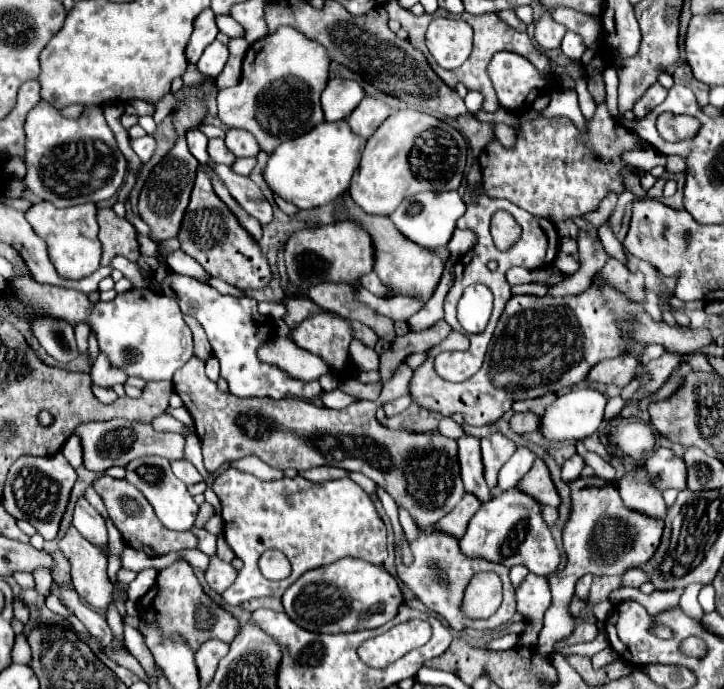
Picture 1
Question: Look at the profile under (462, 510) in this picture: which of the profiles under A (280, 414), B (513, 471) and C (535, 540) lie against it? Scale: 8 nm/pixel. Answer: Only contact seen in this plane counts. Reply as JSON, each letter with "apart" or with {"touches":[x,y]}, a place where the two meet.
{"A":{"touches":[451,510]},"B":"apart","C":{"touches":[469,520]}}

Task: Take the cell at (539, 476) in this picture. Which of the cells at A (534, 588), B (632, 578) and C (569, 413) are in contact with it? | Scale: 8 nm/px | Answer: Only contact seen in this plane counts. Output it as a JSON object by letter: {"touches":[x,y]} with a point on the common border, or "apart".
{"A":"apart","B":"apart","C":"apart"}

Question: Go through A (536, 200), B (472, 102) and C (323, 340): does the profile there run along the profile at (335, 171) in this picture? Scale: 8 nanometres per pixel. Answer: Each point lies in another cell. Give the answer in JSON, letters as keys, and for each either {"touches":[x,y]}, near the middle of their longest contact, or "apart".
{"A":"apart","B":"apart","C":"apart"}

